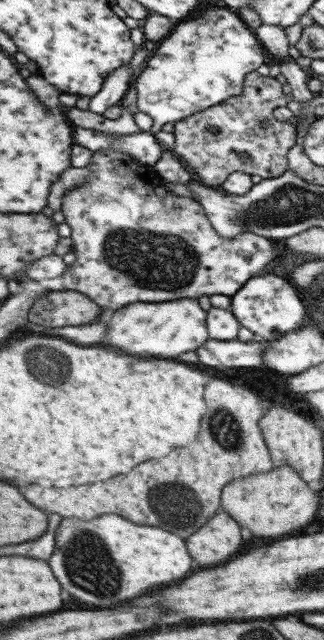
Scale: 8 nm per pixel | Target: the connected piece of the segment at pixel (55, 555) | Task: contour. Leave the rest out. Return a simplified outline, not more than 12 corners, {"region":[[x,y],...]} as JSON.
{"region":[[103,514],[64,518],[62,590],[114,606],[186,578],[178,536]]}

